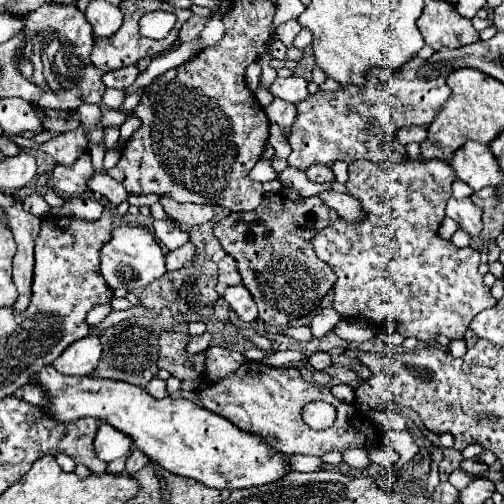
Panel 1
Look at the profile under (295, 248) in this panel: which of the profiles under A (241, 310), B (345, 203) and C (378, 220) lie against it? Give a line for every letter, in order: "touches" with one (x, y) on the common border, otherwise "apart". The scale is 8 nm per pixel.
A: touches (252, 299)
B: touches (328, 206)
C: touches (320, 258)

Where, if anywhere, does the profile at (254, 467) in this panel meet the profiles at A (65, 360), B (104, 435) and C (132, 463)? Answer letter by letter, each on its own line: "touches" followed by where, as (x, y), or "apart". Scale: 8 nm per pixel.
A: touches (68, 374)
B: touches (120, 431)
C: touches (143, 453)

